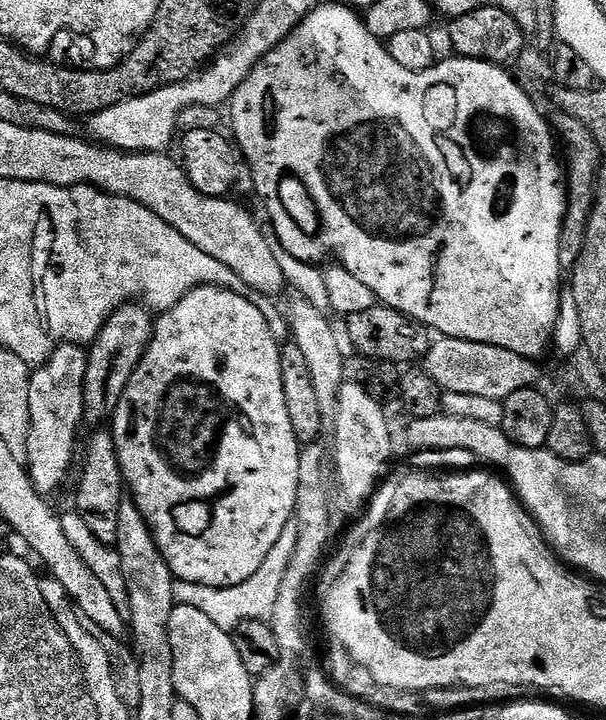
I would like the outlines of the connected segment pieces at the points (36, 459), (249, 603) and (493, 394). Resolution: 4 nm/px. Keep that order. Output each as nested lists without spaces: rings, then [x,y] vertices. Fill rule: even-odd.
[[[59,344],[48,359],[29,375],[30,426],[25,459],[26,470],[37,491],[48,493],[56,489],[68,470],[76,432],[84,420],[84,378],[87,365],[85,347],[79,344]]]
[[[285,530],[278,538],[278,542],[274,542],[270,554],[266,554],[262,566],[258,566],[258,570],[254,570],[254,574],[250,574],[246,582],[233,588],[211,588],[201,584],[191,584],[185,580],[176,580],[172,584],[173,601],[176,604],[194,606],[194,610],[200,610],[202,614],[206,614],[206,618],[210,618],[210,622],[220,625],[225,630],[235,630],[247,620],[264,620],[272,615],[274,598],[278,596],[278,586],[282,584],[282,574],[286,572],[290,554],[294,552],[296,537],[295,531]]]
[[[449,336],[433,339],[422,358],[423,370],[445,393],[466,394],[485,402],[502,402],[518,390],[533,387],[542,376],[536,366],[536,360],[527,360],[505,348]]]

